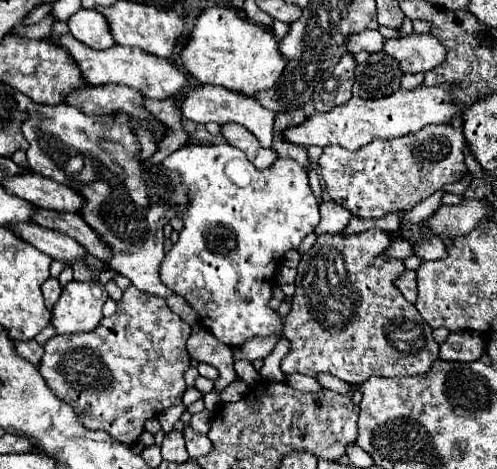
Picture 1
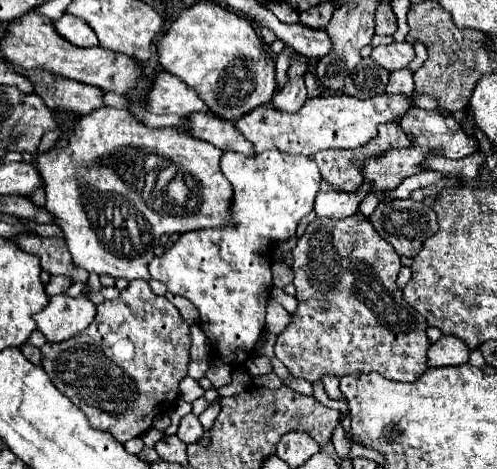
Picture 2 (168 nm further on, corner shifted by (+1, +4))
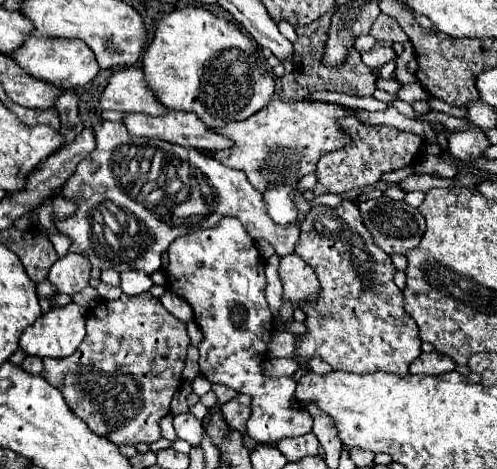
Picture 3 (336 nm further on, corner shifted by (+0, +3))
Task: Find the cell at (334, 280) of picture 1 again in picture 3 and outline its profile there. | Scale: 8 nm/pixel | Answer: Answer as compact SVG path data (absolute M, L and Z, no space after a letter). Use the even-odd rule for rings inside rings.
M342 200L336 208L314 206L302 220L300 230L296 254L314 268L322 292L316 304L306 304L308 334L296 336L300 370L294 374L294 380L308 372L302 362L314 356L342 372L368 374L382 370L406 376L410 362L422 354L422 340L418 338L416 322L404 310L402 290L394 284L396 268L390 256L372 242L370 232L362 224L358 204Z

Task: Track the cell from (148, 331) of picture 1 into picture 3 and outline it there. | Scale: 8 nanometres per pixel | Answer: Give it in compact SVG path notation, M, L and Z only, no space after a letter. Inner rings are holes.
M150 292L128 296L122 294L118 300L106 302L100 300L86 316L86 338L78 346L78 350L70 358L44 358L42 376L62 392L70 410L82 418L88 428L114 442L120 444L152 444L160 440L160 418L170 412L170 400L174 392L182 386L182 368L188 350L190 338L186 332L186 324L174 318L164 310L158 298Z

